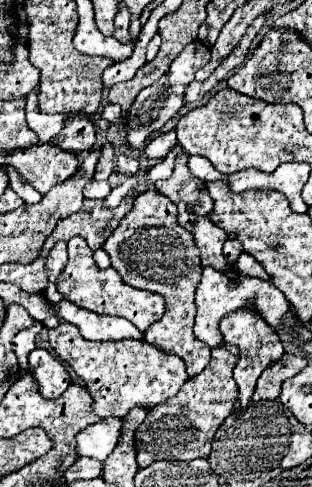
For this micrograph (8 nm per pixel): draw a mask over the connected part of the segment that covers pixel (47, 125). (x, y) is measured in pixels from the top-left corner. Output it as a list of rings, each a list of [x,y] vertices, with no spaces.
[[[37,86],[34,88],[34,91],[31,91],[26,96],[25,116],[28,125],[30,125],[34,131],[38,131],[36,135],[40,137],[40,143],[46,143],[46,141],[50,141],[54,135],[57,135],[63,129],[64,121],[72,114],[57,113],[48,115],[40,113],[40,109],[36,107],[36,98],[39,92],[40,89],[39,86]]]

